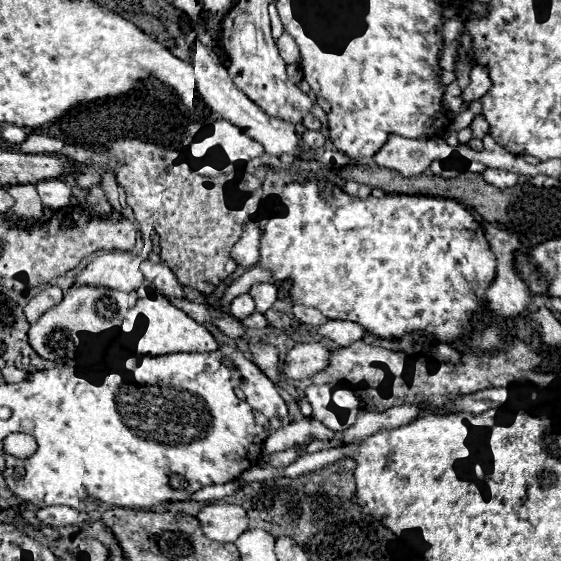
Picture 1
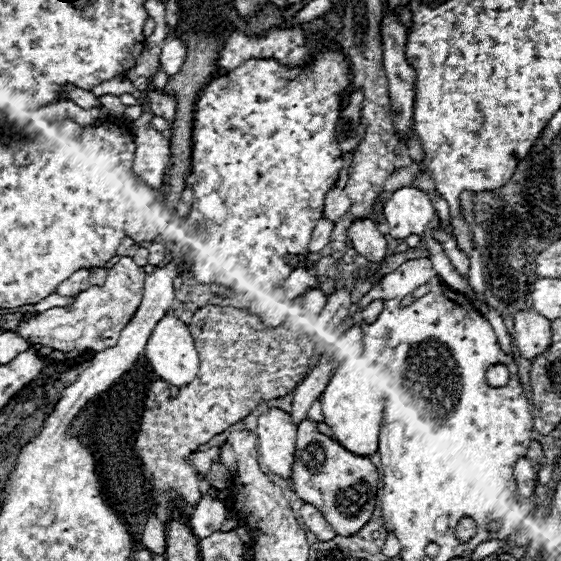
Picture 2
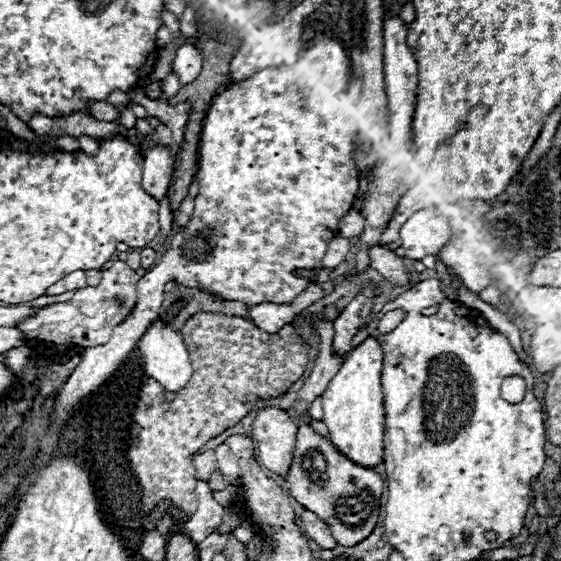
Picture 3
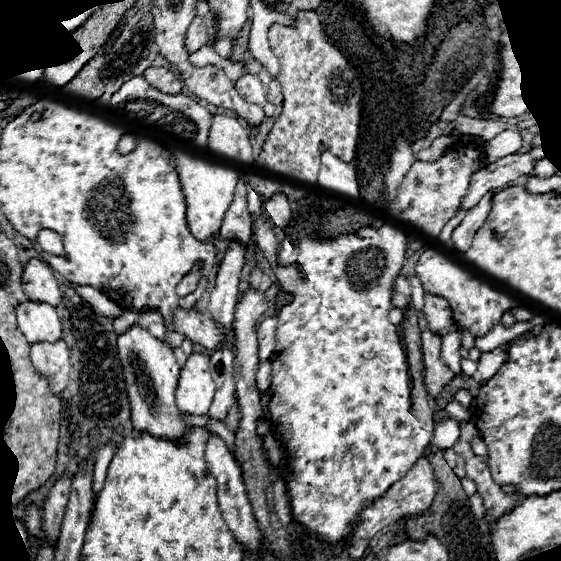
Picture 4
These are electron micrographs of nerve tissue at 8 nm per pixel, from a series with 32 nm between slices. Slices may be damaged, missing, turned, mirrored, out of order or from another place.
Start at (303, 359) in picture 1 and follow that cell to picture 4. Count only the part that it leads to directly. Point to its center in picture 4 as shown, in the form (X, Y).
(200, 328)

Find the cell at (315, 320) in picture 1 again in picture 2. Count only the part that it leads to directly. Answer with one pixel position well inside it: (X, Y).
(322, 234)

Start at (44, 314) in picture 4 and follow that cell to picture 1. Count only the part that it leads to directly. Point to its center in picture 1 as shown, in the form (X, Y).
(255, 548)

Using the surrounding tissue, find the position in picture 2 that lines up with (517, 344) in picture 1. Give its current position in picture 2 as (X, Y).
(336, 44)

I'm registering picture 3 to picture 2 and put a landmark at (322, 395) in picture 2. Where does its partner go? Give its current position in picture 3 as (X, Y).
(324, 395)

